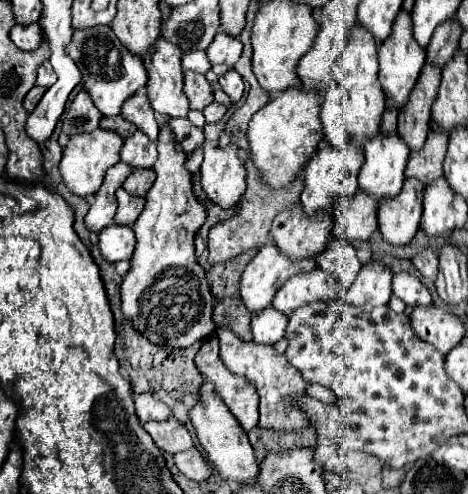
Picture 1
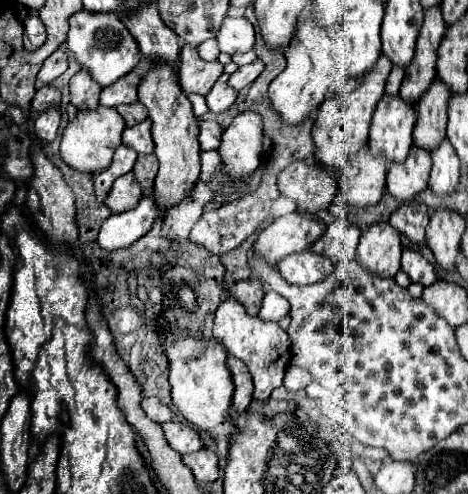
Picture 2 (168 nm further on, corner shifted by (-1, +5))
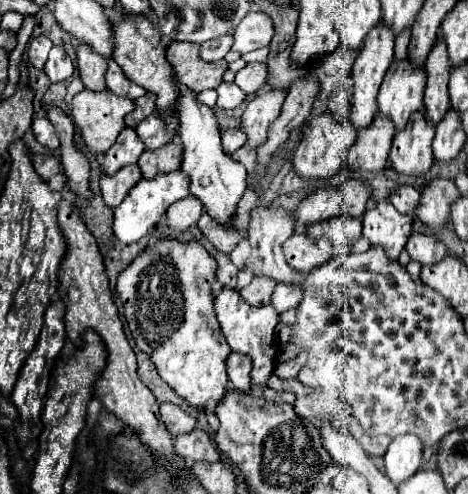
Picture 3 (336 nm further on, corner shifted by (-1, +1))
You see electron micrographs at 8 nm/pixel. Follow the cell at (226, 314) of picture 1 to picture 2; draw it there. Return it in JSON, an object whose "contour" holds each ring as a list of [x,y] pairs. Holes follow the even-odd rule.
{"contour":[[[244,280],[244,282],[236,282],[230,288],[230,296],[236,298],[250,316],[256,316],[260,306],[262,306],[262,284],[260,280]]]}

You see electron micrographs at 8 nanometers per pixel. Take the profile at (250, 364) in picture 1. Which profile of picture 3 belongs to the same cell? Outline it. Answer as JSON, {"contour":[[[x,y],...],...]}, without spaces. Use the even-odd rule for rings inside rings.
{"contour":[[[220,288],[216,298],[214,298],[214,312],[216,318],[220,322],[222,334],[228,342],[228,346],[236,352],[248,354],[252,358],[252,382],[266,386],[268,376],[274,372],[274,364],[276,364],[276,354],[280,352],[278,340],[274,336],[274,328],[278,324],[278,314],[274,310],[272,304],[268,306],[250,306],[248,302],[242,300],[242,296],[238,294],[238,290],[232,288]]]}

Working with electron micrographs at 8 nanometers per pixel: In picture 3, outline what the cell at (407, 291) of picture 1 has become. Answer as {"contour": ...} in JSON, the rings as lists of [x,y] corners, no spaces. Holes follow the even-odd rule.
{"contour":[[[412,232],[406,244],[406,250],[410,252],[412,260],[418,260],[422,264],[436,264],[448,254],[440,238],[430,232]]]}

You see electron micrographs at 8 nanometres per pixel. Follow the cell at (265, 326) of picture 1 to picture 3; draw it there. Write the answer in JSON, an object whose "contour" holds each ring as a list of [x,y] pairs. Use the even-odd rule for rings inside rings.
{"contour":[[[282,282],[282,284],[276,284],[274,288],[274,294],[272,294],[272,306],[276,308],[278,314],[290,310],[290,308],[296,308],[302,300],[302,288],[300,286],[294,286],[294,282]]]}

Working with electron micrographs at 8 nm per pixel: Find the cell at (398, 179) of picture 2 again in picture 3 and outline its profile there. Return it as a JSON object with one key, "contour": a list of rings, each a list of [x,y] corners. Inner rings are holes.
{"contour":[[[422,110],[410,118],[406,130],[398,130],[392,142],[392,168],[402,174],[426,174],[432,166],[434,126],[422,118]]]}

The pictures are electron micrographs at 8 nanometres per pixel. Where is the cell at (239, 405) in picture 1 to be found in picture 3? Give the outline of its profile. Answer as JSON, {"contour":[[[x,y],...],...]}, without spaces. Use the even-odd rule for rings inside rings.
{"contour":[[[232,352],[226,364],[228,364],[228,378],[232,386],[242,392],[250,390],[250,370],[252,370],[250,358],[246,358],[246,354]]]}

